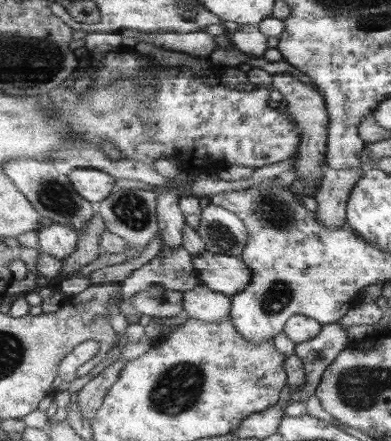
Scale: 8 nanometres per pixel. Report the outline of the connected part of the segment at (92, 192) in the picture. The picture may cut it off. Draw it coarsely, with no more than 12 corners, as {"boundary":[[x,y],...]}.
{"boundary":[[94,168],[67,169],[76,192],[94,205],[116,178]]}

